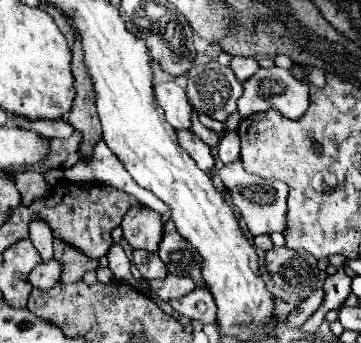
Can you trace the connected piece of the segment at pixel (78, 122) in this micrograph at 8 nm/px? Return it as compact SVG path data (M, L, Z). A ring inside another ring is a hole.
M75 33L73 39L73 75L75 75L75 103L73 109L67 117L67 121L71 123L73 129L83 133L83 143L81 143L81 157L89 157L95 143L101 139L101 123L97 117L97 109L95 109L95 89L93 89L93 81L85 71L87 67L83 65L83 45L81 45L81 37Z

